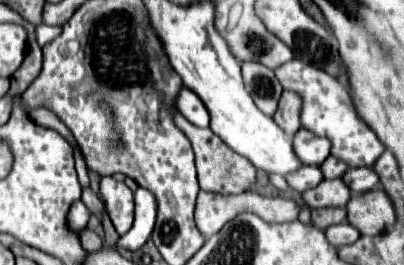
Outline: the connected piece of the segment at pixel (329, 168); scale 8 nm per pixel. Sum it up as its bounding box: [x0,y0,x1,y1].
[320,156,348,178]

